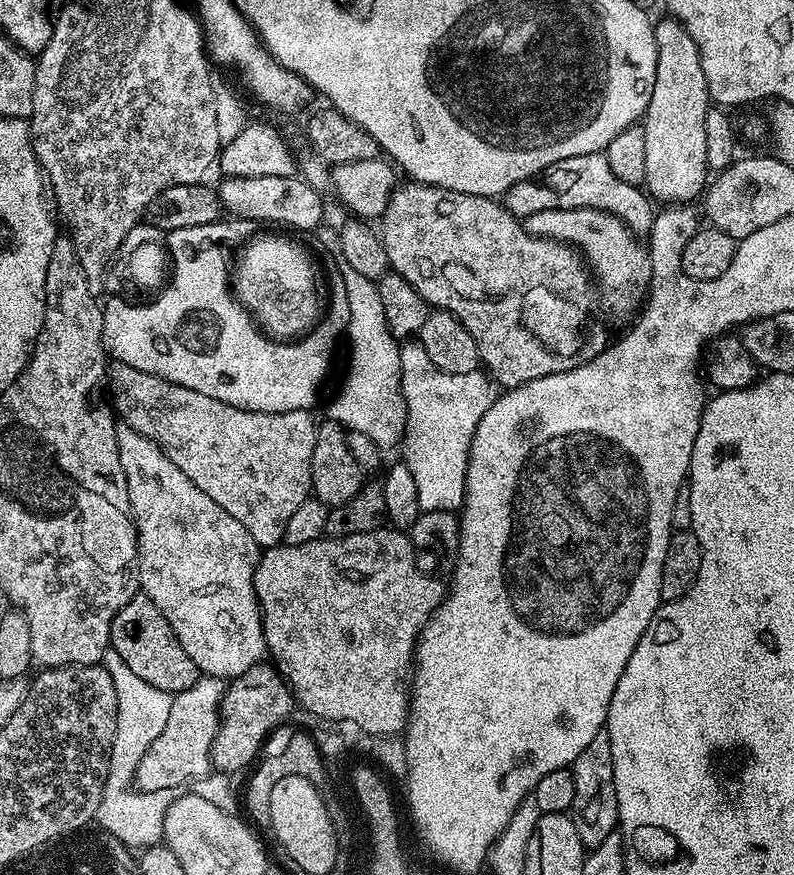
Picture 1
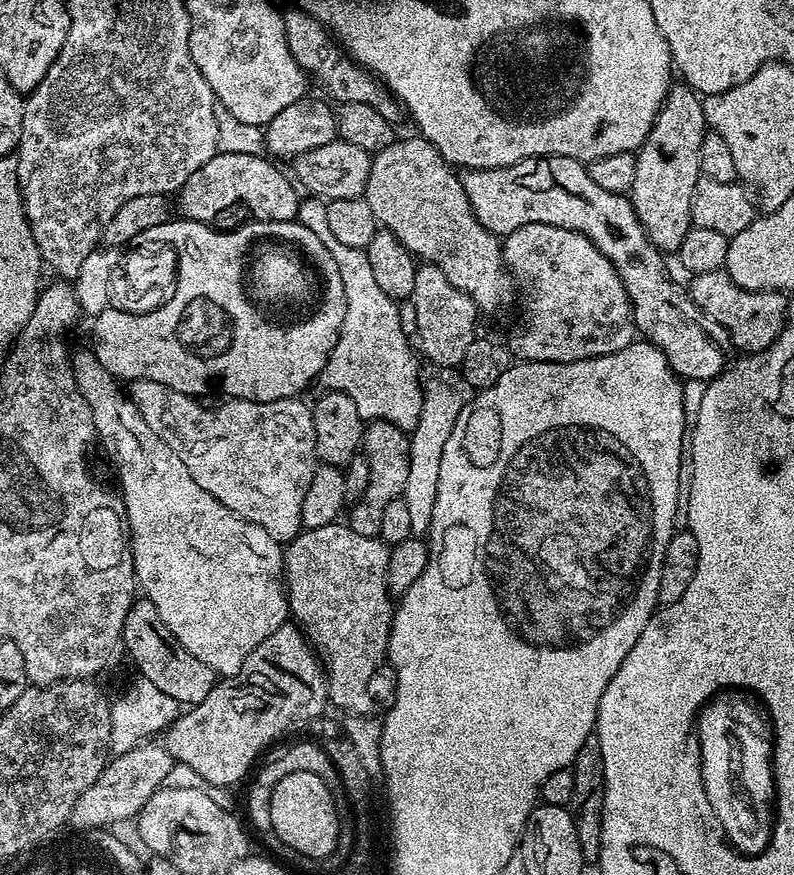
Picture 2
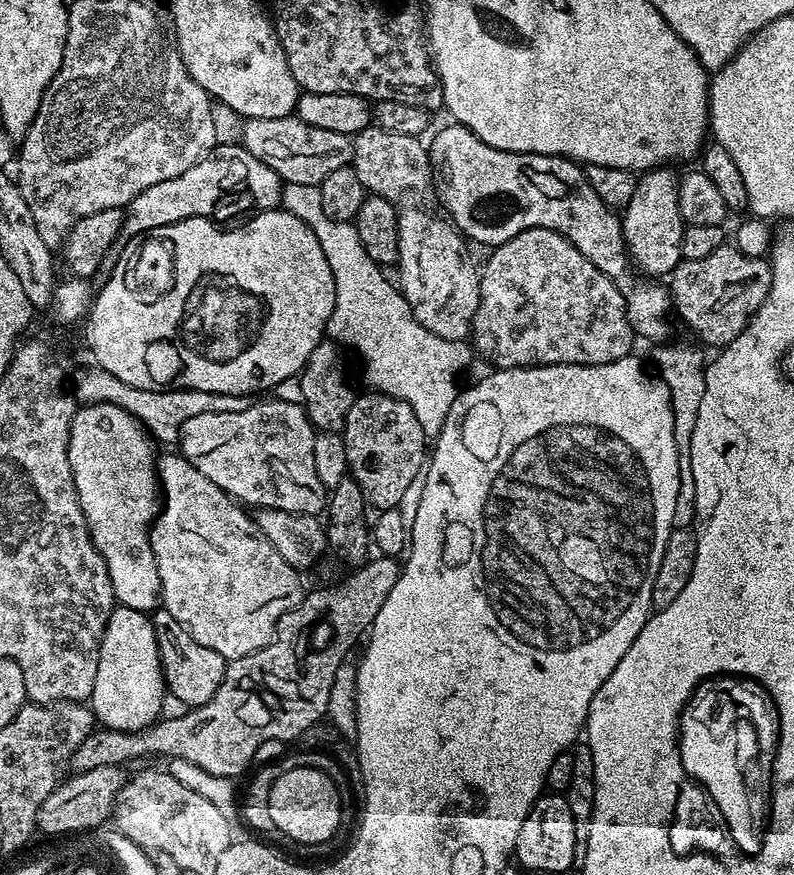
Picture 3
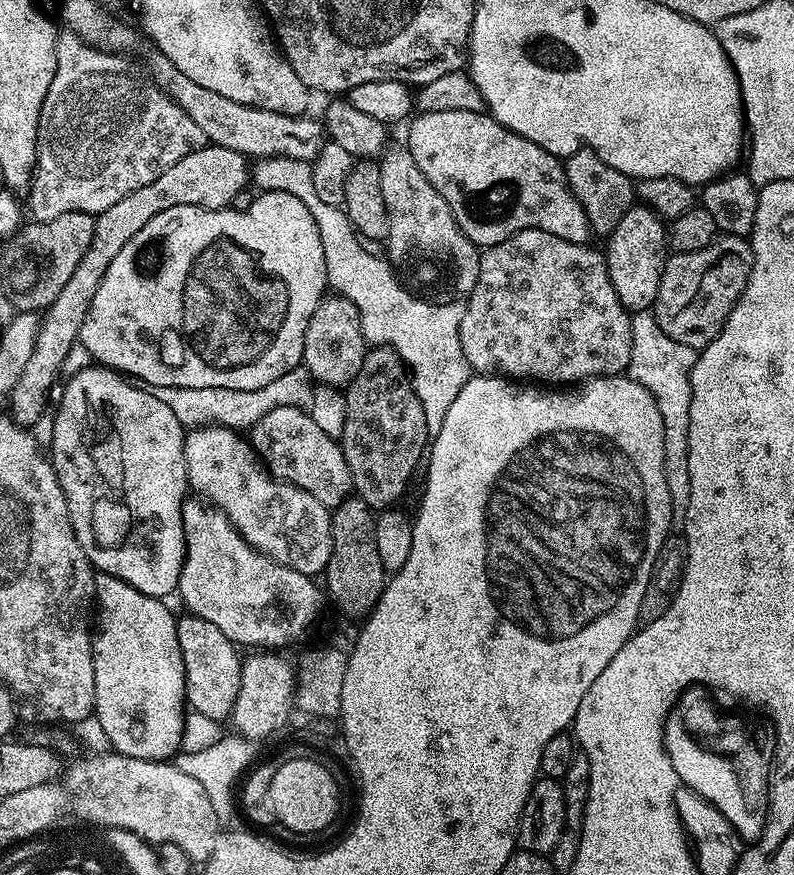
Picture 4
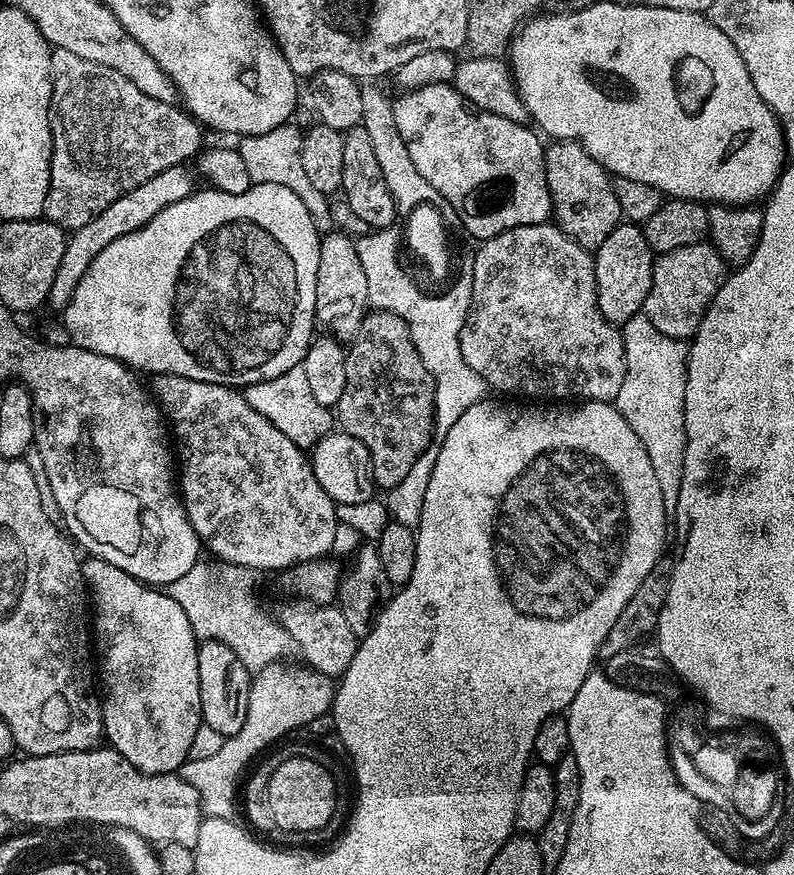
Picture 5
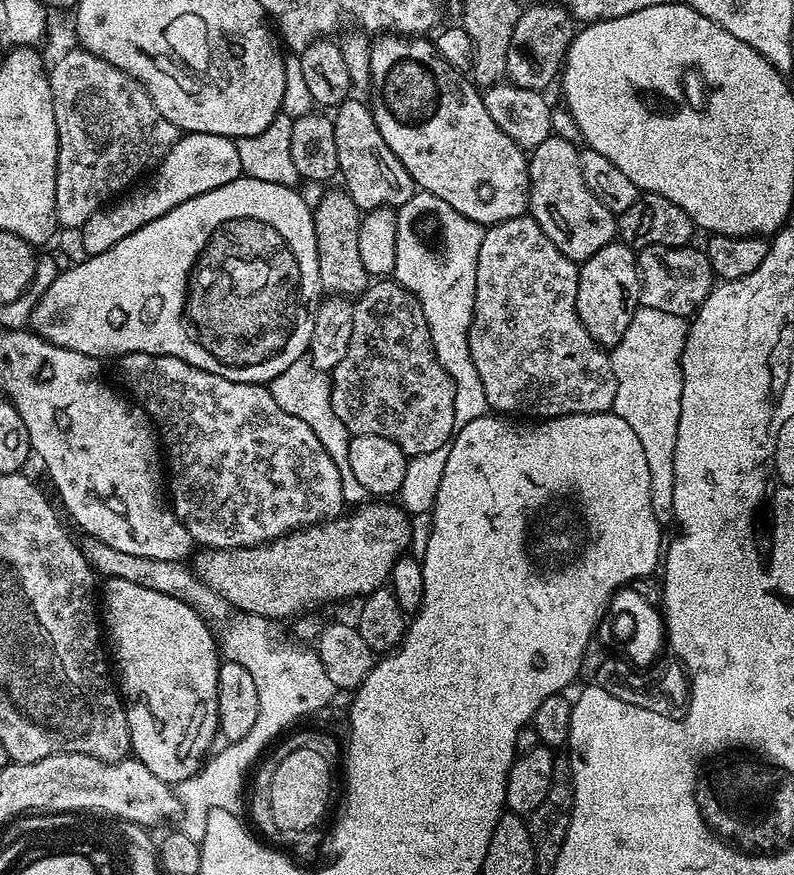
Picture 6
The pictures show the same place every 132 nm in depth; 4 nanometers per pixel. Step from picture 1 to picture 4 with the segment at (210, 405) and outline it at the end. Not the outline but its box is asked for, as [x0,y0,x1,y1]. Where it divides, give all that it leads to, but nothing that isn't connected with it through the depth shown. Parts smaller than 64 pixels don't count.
[250,406,353,510]

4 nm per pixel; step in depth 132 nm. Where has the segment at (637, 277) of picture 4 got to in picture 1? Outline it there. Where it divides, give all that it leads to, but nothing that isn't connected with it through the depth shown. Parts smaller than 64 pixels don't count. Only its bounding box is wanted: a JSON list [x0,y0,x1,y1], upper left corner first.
[642,18,710,205]

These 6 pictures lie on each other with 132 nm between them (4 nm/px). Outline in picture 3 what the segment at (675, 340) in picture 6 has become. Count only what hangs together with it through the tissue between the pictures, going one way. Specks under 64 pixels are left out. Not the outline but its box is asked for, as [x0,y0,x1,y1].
[652,342,706,529]

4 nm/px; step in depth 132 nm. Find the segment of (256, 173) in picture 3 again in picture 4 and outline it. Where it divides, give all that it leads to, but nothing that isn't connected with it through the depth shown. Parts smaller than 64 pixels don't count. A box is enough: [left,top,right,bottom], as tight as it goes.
[10,144,250,429]

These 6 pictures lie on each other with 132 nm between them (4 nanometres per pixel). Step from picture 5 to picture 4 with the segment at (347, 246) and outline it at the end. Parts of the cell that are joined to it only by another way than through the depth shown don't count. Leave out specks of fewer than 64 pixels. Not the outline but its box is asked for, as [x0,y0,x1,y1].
[302,295,365,389]

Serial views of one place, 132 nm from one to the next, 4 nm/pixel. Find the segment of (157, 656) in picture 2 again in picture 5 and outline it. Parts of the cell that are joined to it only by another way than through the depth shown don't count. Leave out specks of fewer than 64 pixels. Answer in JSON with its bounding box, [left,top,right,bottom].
[198,640,253,738]

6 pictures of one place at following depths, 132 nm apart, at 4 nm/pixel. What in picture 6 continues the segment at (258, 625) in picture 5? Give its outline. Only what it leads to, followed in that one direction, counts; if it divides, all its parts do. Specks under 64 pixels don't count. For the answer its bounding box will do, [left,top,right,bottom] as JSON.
[80,538,229,618]

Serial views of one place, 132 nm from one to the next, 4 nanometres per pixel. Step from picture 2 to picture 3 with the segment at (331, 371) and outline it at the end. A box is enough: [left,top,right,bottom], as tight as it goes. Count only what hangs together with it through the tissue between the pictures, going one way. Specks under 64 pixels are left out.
[280,184,474,434]

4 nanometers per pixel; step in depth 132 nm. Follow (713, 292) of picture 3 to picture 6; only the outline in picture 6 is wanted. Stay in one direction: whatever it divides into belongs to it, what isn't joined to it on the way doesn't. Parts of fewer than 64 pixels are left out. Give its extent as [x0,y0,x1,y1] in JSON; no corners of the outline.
[639,246,714,318]

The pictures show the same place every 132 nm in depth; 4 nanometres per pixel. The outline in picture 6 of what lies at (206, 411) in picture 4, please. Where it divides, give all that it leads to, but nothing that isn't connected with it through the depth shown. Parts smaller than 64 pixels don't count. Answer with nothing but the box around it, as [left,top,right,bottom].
[270,358,355,485]

